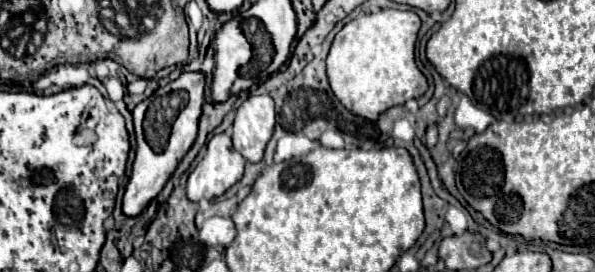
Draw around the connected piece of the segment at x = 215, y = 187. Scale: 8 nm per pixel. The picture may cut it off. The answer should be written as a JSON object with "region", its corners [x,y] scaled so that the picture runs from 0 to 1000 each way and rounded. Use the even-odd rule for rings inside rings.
{"region":[[[382,485],[361,493],[348,522],[348,559],[345,559],[341,588],[331,603],[331,618],[314,654],[314,728],[324,743],[334,743],[338,728],[358,735],[358,728],[375,721],[392,676],[398,676],[405,662],[408,610],[412,610],[412,581],[392,544],[388,500]]]}

